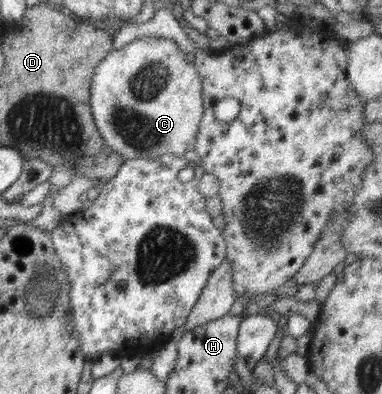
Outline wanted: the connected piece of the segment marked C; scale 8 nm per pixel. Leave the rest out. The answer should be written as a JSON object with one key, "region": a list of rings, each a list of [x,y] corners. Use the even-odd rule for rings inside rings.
{"region":[[[144,36],[122,49],[114,48],[95,69],[90,95],[92,117],[98,132],[106,145],[125,160],[166,154],[182,157],[186,150],[194,150],[203,114],[202,82],[189,56],[184,55],[172,40]]]}

